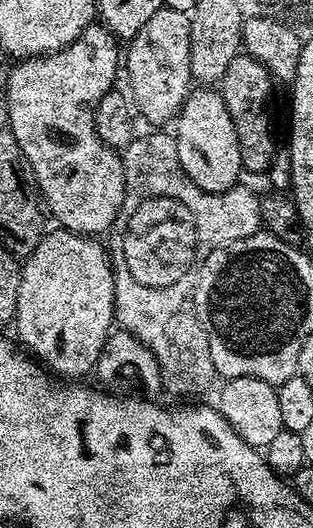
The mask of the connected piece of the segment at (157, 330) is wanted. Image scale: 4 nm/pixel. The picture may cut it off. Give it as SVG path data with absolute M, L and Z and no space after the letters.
M152 129L150 133L137 134L129 144L123 149L121 159L123 161L124 195L122 205L119 207L118 217L112 223L112 228L108 232L106 247L109 252L109 259L112 262L112 272L114 273L114 301L116 302L115 322L123 330L130 332L138 341L142 341L154 353L154 357L160 366L160 377L165 388L169 387L176 395L196 395L199 391L204 391L211 385L212 379L217 378L214 369L214 361L210 361L210 341L204 331L200 319L197 317L196 307L193 305L194 281L192 276L195 274L199 261L208 256L214 248L223 247L225 243L232 243L241 240L242 237L252 236L256 231L261 230L261 207L259 194L255 194L250 188L238 183L229 190L219 191L218 194L204 191L200 186L190 181L190 177L182 169L178 158L178 147L175 136L171 133L164 133L162 129Z

